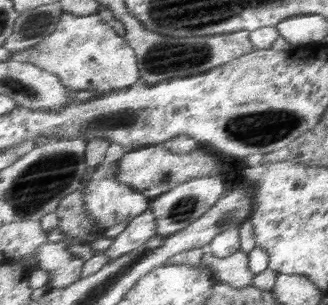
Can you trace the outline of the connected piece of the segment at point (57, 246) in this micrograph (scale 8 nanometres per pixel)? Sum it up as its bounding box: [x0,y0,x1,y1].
[40,242,85,289]

